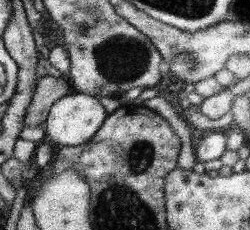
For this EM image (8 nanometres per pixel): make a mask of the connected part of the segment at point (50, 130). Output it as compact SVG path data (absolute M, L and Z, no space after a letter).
M70 92L50 109L43 132L63 147L78 147L92 139L108 114L96 97Z

